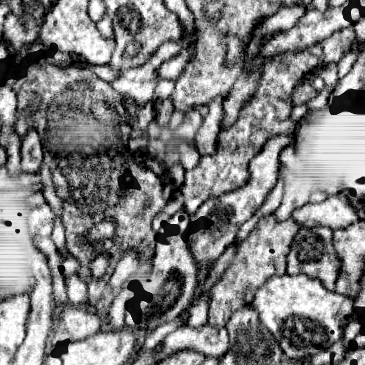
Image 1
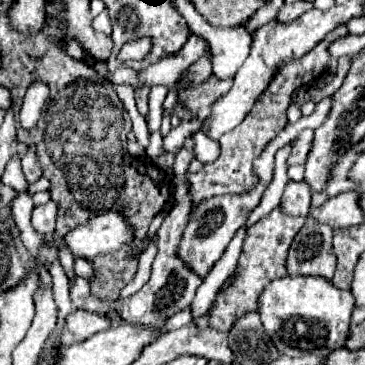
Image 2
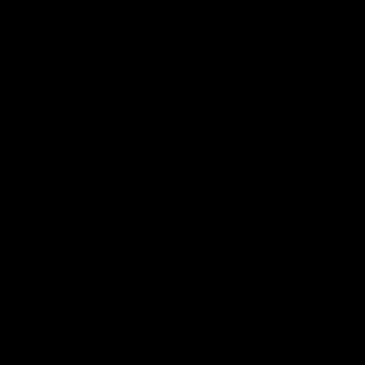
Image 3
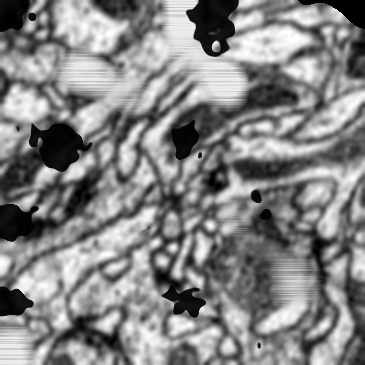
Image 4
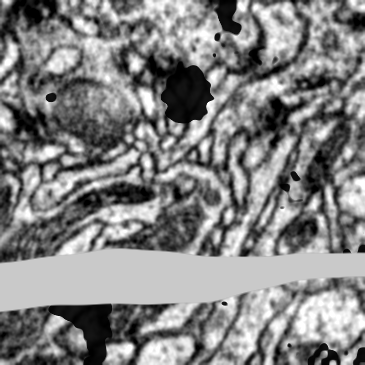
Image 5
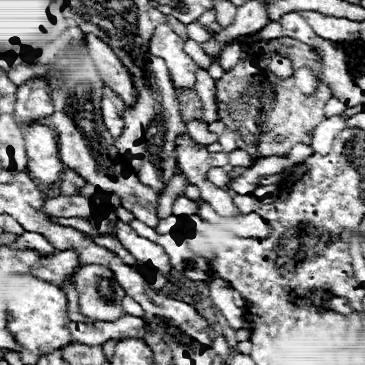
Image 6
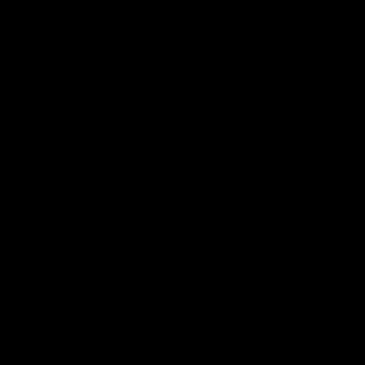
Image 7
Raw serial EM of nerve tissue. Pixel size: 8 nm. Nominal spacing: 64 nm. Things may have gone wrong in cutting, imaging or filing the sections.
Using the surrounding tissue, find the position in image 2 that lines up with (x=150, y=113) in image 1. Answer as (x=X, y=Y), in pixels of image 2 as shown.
(x=150, y=113)

